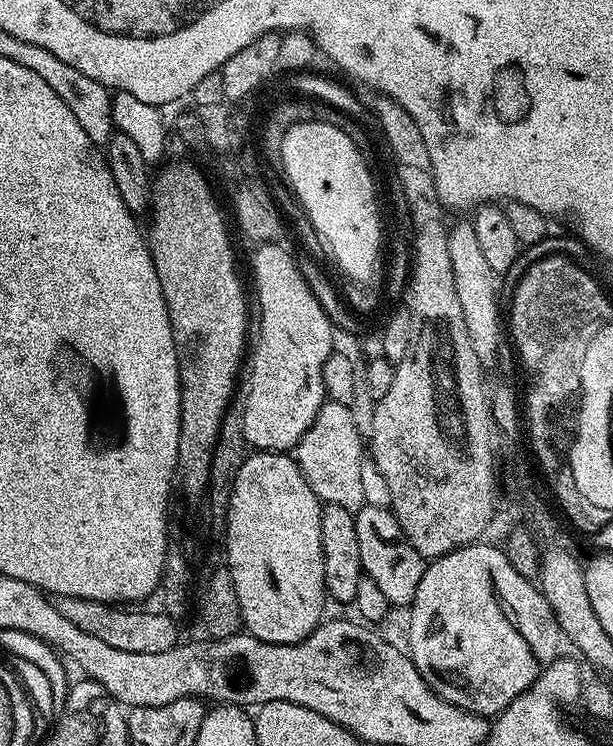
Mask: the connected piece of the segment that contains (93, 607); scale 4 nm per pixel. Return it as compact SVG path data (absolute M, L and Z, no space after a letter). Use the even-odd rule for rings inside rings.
M73 596L59 597L56 602L59 612L88 634L101 638L102 642L115 646L118 650L131 653L156 654L172 649L179 643L178 628L170 618L169 613L148 613L145 610L126 609L94 599L74 598Z

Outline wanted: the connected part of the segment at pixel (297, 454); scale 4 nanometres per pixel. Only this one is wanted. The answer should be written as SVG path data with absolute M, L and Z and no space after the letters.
M328 400L318 410L310 430L302 434L302 438L296 443L294 449L294 459L299 464L310 490L324 504L342 506L346 510L355 512L366 503L364 496L364 460L366 464L366 440L360 436L349 405L339 404L333 400Z

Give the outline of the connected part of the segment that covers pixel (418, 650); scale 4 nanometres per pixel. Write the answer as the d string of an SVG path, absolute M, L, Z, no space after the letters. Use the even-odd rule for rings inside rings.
M477 542L455 548L450 554L439 556L437 560L431 561L425 567L422 582L418 582L418 594L414 594L410 605L412 613L408 616L406 651L408 657L414 662L418 674L422 674L424 681L446 702L450 702L467 712L472 712L476 716L495 718L504 711L506 706L510 706L510 702L514 702L514 698L518 698L518 694L526 691L558 659L561 655L560 640L562 641L562 633L554 618L554 610L550 606L550 602L546 602L546 598L540 593L539 587L533 581L522 578L522 574L518 574L518 570L514 570L514 566L510 566L510 558L506 558L503 547L496 545L495 548L492 544L484 543Z

